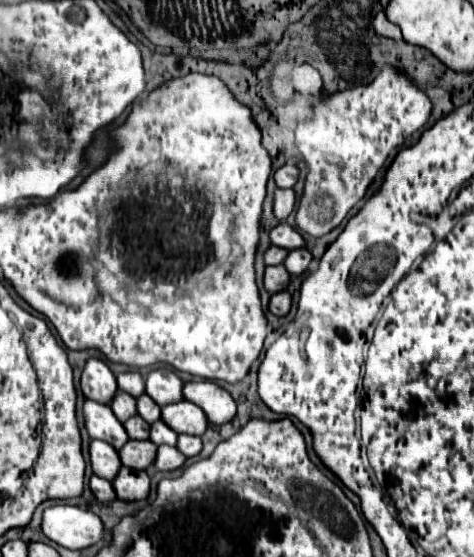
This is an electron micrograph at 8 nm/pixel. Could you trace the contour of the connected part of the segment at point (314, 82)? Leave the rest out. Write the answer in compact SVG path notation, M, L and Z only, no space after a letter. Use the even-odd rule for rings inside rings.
M309 64L297 66L293 70L293 86L301 88L303 94L321 94L321 76L315 68L311 68Z

